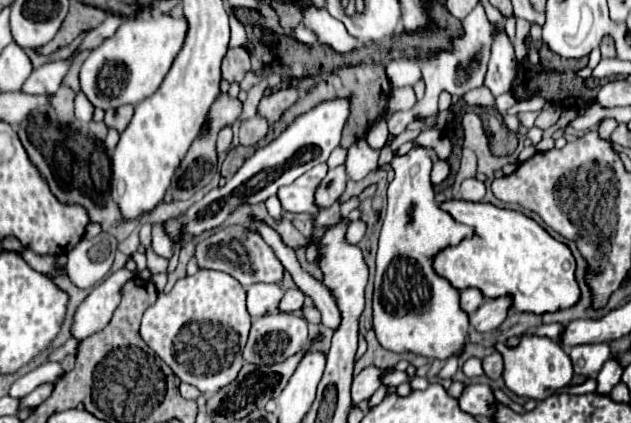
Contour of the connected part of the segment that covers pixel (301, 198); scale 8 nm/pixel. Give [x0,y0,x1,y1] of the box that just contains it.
[277,164,327,214]

